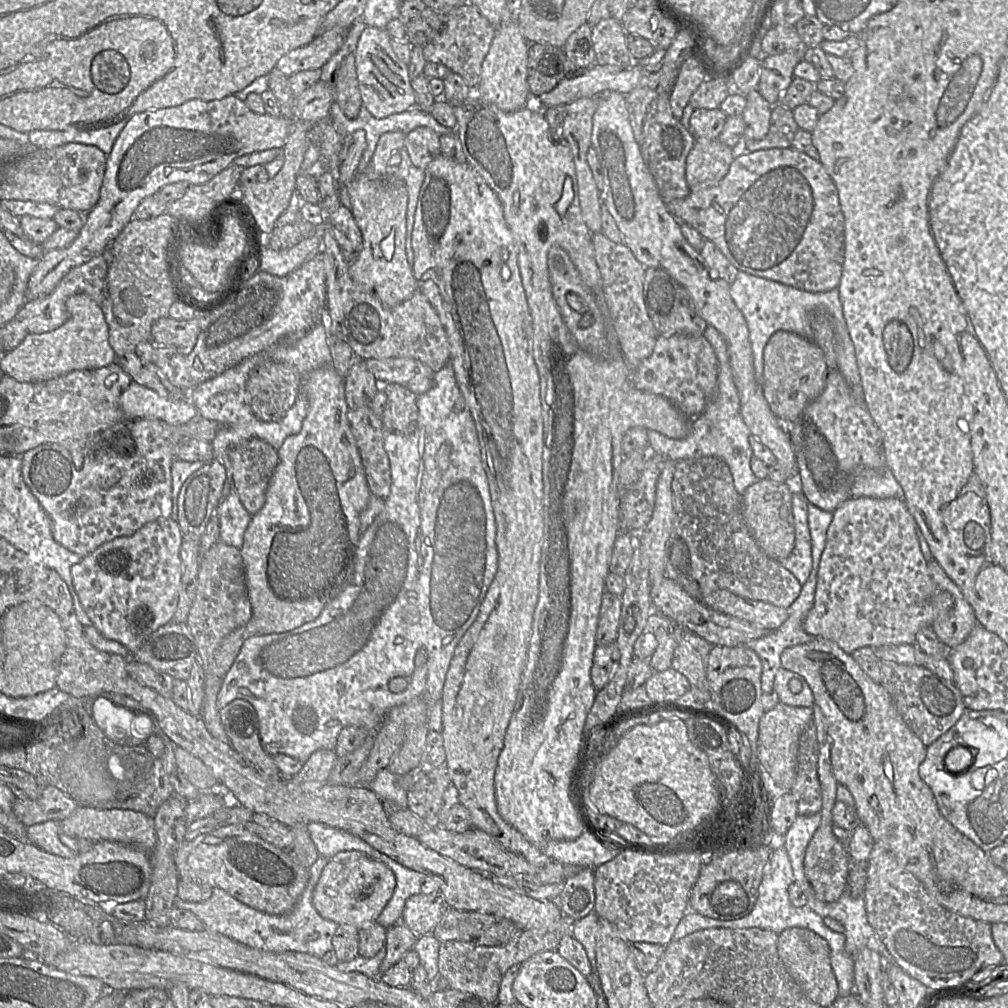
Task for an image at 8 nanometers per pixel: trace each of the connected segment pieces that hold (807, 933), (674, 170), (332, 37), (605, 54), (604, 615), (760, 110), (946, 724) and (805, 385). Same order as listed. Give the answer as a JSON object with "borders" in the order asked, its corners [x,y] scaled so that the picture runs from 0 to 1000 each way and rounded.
{"borders":[[[[785,920],[772,928],[771,942],[781,963],[808,995],[822,999],[832,989],[831,975],[824,959],[823,940],[820,934],[808,924]]],[[[658,91],[649,98],[641,113],[638,139],[635,144],[637,156],[647,173],[654,191],[660,200],[681,196],[685,186],[680,178],[681,158],[690,138],[675,118],[669,116],[665,105],[665,91]]],[[[330,28],[314,34],[304,46],[281,55],[274,68],[285,76],[302,69],[318,68],[340,44],[345,29]]],[[[609,17],[596,20],[587,27],[587,42],[591,63],[624,66],[630,63],[621,43],[621,31]]],[[[599,586],[594,607],[591,639],[603,640],[610,637],[613,629],[617,603],[616,590]]],[[[752,88],[744,90],[739,96],[740,104],[736,112],[739,121],[739,137],[755,139],[763,130],[766,105]]],[[[874,656],[875,680],[904,725],[921,741],[944,722],[958,705],[950,682],[915,660]]],[[[772,328],[757,346],[757,392],[766,410],[780,421],[790,419],[799,404],[816,388],[820,375],[816,348],[803,335],[793,331]]]]}

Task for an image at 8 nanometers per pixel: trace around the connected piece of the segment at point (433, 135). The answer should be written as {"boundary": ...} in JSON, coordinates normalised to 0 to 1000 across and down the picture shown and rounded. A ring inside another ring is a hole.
{"boundary":[[[414,126],[403,134],[401,148],[409,162],[418,168],[438,154],[437,135],[426,126]]]}

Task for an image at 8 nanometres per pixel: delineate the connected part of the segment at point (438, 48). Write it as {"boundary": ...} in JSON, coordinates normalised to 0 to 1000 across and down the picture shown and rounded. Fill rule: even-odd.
{"boundary":[[[465,2],[442,14],[442,27],[437,34],[420,46],[424,62],[437,63],[455,73],[462,83],[471,88],[477,78],[478,63],[485,52],[492,28]]]}

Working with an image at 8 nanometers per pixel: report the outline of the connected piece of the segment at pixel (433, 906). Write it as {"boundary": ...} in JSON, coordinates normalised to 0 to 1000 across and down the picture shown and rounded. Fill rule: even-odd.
{"boundary":[[[437,885],[415,886],[403,893],[398,915],[415,929],[428,927],[441,902],[442,897]]]}

